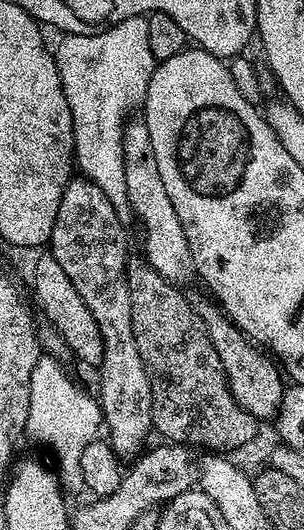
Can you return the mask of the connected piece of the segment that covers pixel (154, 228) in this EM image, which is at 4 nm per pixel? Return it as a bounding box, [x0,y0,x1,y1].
[122,118,195,285]

